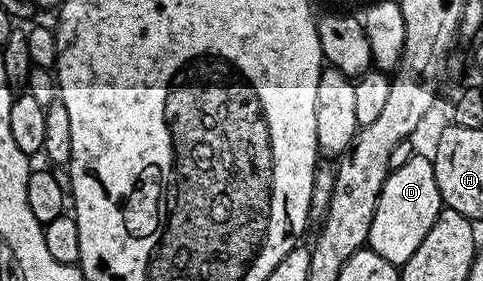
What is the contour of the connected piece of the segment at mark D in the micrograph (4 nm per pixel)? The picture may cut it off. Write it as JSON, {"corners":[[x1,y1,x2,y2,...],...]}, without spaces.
{"corners":[[412,154,402,169,388,172,382,193,378,197,378,205,374,209,374,221,370,225,367,246,386,261,403,265,410,261,414,249,422,245,422,237,430,233,430,225,434,225,441,206,431,158,427,154]]}

